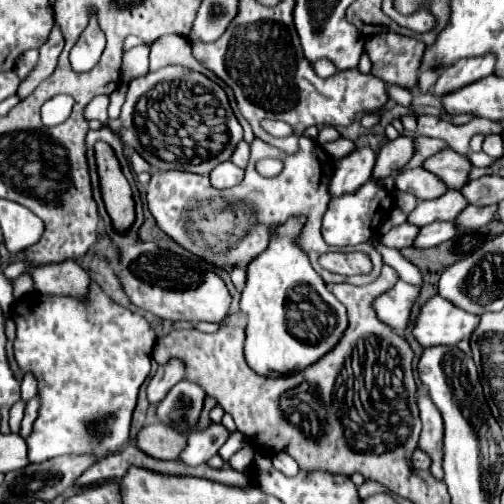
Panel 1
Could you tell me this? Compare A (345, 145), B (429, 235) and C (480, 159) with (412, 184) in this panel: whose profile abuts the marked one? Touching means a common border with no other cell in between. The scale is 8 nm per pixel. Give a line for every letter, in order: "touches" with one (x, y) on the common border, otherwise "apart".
A: apart
B: apart
C: apart

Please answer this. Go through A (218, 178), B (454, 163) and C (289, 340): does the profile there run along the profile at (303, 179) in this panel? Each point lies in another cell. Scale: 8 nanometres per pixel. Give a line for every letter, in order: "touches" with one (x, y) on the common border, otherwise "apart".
A: touches (225, 188)
B: apart
C: touches (297, 244)

